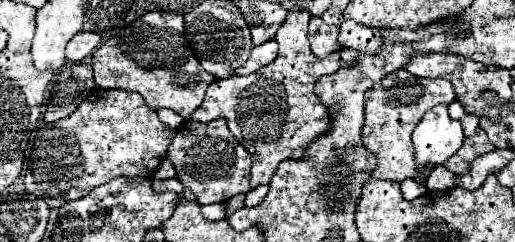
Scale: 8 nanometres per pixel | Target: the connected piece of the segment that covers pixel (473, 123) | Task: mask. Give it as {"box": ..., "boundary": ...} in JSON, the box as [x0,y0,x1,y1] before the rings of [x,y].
{"box":[452,110,478,138],"boundary":[[[460,110],[460,114],[452,114],[456,120],[460,120],[462,122],[462,126],[464,126],[464,136],[468,138],[468,136],[474,136],[476,134],[476,130],[478,130],[478,118],[476,116],[472,116],[472,114],[466,114],[464,110]]]}

